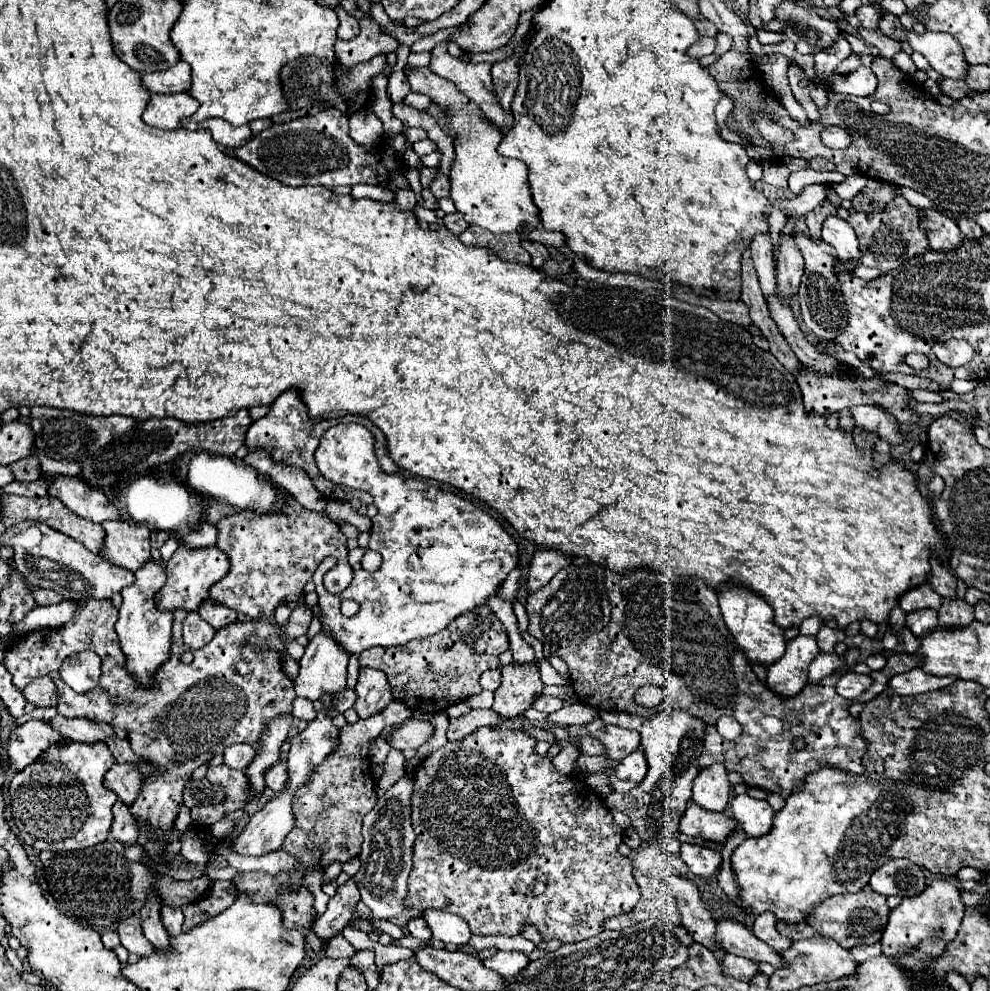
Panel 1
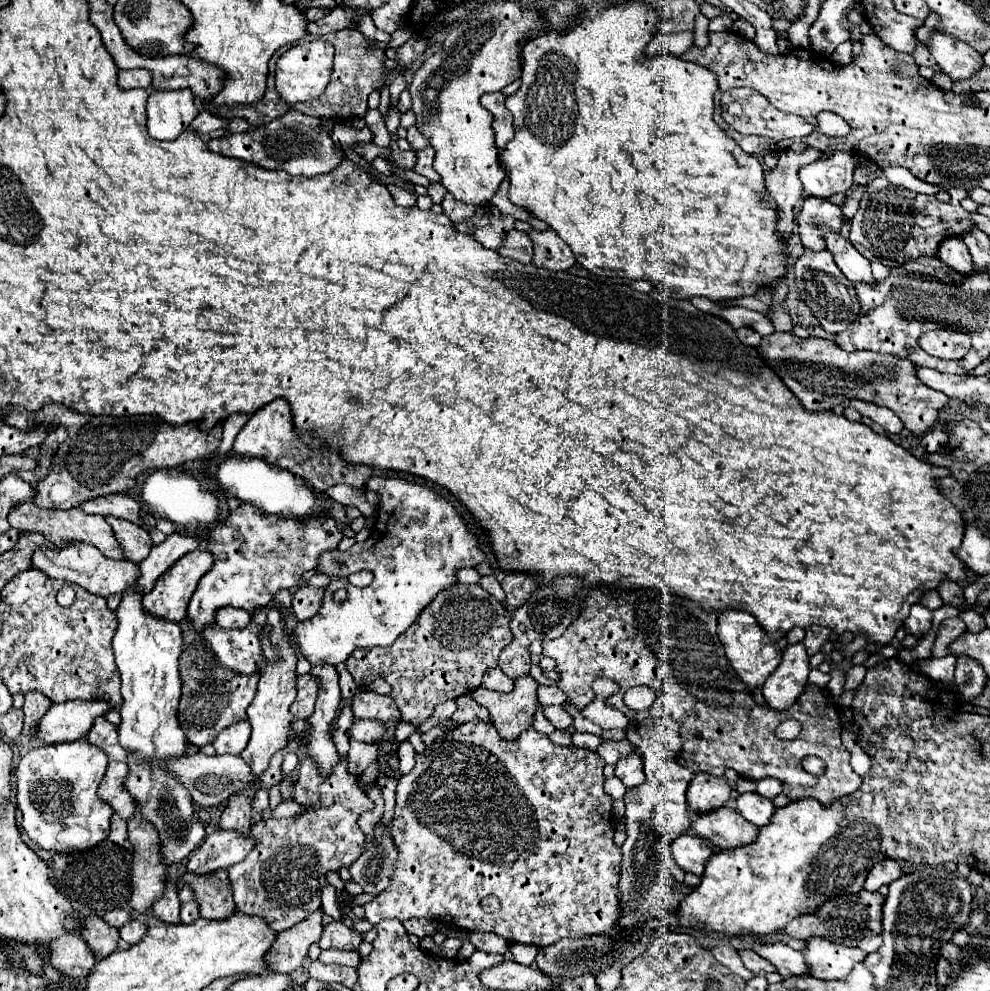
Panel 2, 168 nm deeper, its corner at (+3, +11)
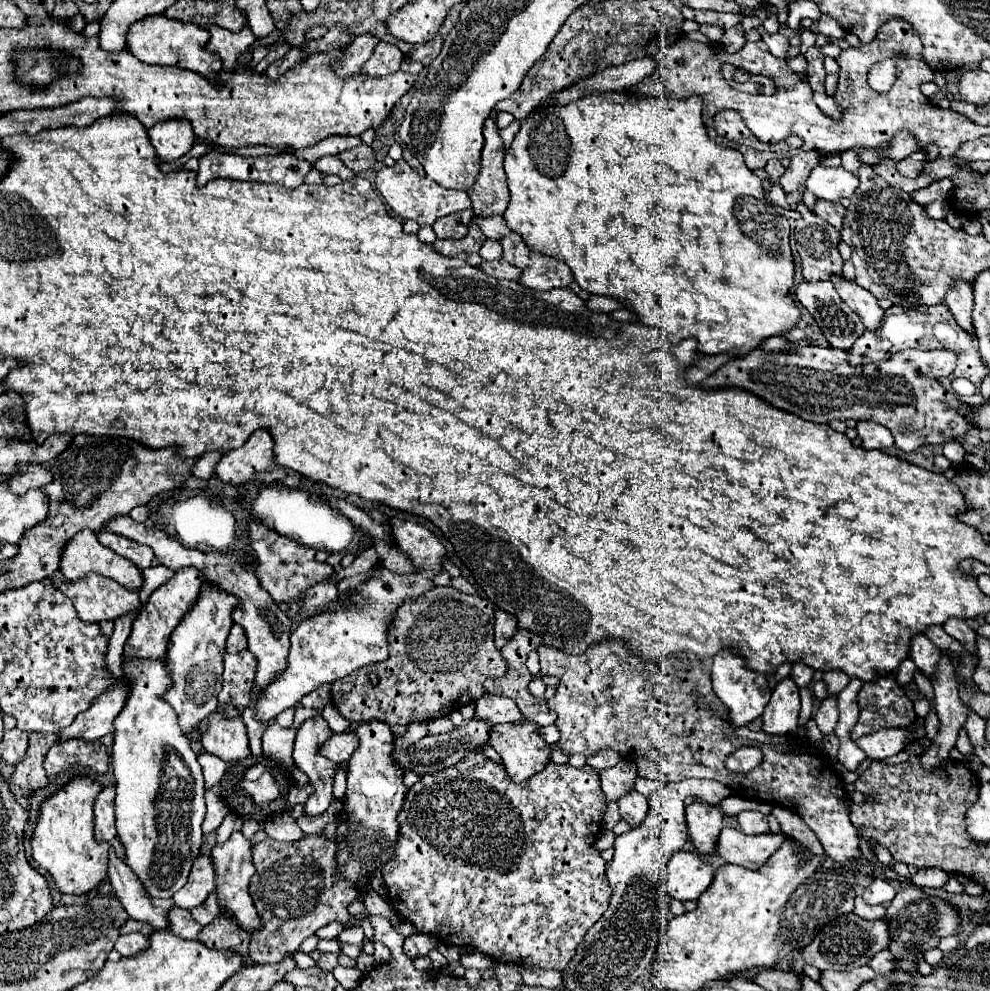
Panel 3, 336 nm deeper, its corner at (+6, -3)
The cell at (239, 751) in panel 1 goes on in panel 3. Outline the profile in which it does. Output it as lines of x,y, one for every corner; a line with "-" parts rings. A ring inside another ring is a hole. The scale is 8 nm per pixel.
213,712
207,718
207,732
201,738
207,752
215,754
223,762
239,762
249,756
247,728
241,718
225,720
221,714

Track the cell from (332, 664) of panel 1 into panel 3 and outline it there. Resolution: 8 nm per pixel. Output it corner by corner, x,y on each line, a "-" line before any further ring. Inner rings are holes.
313,716
309,720
305,720
301,724
301,728
297,730
297,738
295,738
295,752
293,752
293,760
295,766
305,772
309,776
309,782
313,786
313,794
309,796
309,800
305,802
305,814
317,816
321,812
325,812
329,808
329,804
333,802
333,776
335,776
335,762
329,762
327,758
323,758
319,754
321,746
329,740
329,736
333,736
327,720
323,716

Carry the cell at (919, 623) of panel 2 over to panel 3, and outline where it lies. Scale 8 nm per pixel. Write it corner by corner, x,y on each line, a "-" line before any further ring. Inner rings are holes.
915,634
911,638
911,660
915,662
915,666
929,678
935,672
935,666
941,658
941,652
937,646
933,646
933,642
929,642
925,638
925,634

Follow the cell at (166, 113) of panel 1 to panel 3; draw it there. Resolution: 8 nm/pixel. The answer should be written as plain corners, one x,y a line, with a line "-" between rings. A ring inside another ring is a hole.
177,118
177,122
157,122
157,126
149,130
149,138
163,162
181,158
195,144
193,128
189,126
189,122
181,122
181,118

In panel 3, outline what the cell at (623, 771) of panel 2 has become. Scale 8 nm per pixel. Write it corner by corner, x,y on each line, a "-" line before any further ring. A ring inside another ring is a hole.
629,790
629,794
621,796
617,800
621,816
629,822
629,826
637,826
647,816
647,796
643,796
637,790

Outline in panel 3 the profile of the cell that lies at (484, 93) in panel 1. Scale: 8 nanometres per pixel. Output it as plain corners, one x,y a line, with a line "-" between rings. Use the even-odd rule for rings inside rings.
491,116
485,120
483,136
485,136
485,146
481,154
481,174
477,176
477,182
469,192
469,196
473,202
475,216
489,218
495,214
503,214
507,210
509,188
503,170
505,146
503,138
499,136
499,126

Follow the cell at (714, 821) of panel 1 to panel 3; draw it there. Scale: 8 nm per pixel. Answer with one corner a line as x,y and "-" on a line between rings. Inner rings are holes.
723,828
715,846
715,854
721,856
727,864
739,864
749,870
757,870
769,860
783,840
783,834
747,836
741,834
741,830

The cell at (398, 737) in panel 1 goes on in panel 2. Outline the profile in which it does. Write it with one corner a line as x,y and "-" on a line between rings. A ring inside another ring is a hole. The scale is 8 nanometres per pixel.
354,720
354,724
348,728
348,738
354,738
358,742
372,742
380,738
380,724
372,724
370,720

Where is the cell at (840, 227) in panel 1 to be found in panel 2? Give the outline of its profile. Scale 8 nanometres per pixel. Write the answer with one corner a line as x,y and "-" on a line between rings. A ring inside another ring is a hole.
828,234
826,238
826,248
832,252
834,262
842,270
842,274
854,282
854,284
876,284
872,272
870,272
870,262
852,248
848,240
844,240
840,234

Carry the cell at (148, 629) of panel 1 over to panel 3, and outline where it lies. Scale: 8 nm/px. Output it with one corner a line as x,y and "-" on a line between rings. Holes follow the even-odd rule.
129,658
123,660
123,678
129,686
129,698
115,718
115,742
111,750
111,768
117,780
117,796
115,796
115,824
117,834
125,846
125,862
133,868
133,872
141,878
145,890
153,898
171,898
183,884
187,882
193,860
199,856
203,844
201,822
205,818
205,782
203,772
197,762
197,754
191,748
191,742
185,734
181,734
177,714
161,698
165,690
169,690
169,670
165,670
163,660
145,660
145,658

